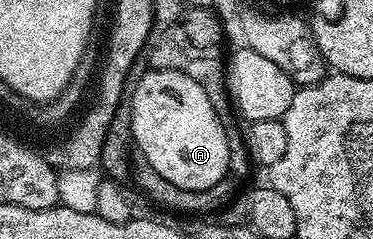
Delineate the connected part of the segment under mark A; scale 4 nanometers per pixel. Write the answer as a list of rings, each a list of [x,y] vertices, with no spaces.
[[[151,68],[135,80],[131,97],[131,138],[138,155],[185,194],[205,192],[228,179],[229,142],[209,94],[189,74]]]

